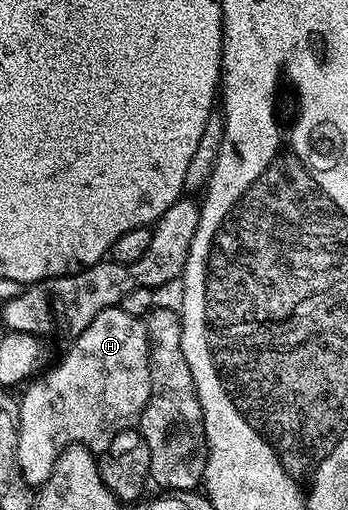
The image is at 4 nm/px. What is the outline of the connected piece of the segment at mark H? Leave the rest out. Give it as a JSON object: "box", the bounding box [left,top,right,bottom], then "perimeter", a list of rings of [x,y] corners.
{"box":[17,306,151,485],"perimeter":[[[121,306],[108,307],[103,309],[103,313],[99,313],[95,317],[95,321],[91,321],[91,325],[87,325],[87,329],[83,329],[83,333],[79,333],[72,340],[73,343],[69,347],[69,352],[46,373],[42,379],[34,378],[28,384],[22,395],[19,395],[17,404],[17,460],[19,461],[19,469],[23,473],[23,477],[31,485],[40,485],[47,481],[47,477],[51,473],[51,469],[55,465],[59,452],[70,446],[80,445],[88,447],[94,453],[104,452],[111,440],[113,440],[120,431],[128,431],[140,420],[143,409],[147,405],[149,396],[151,395],[151,377],[149,376],[149,329],[144,318],[132,315],[124,311]]]}

